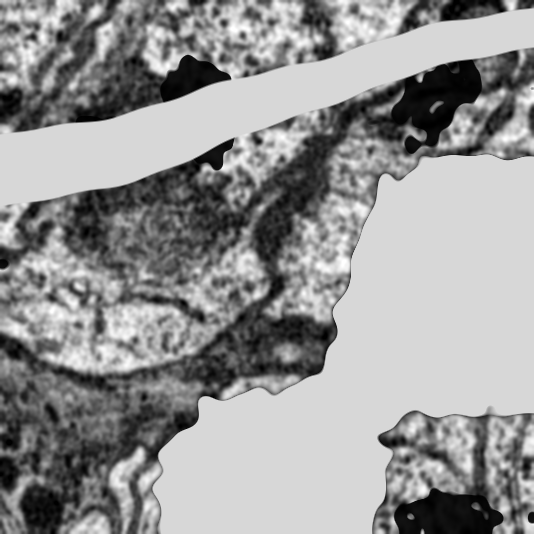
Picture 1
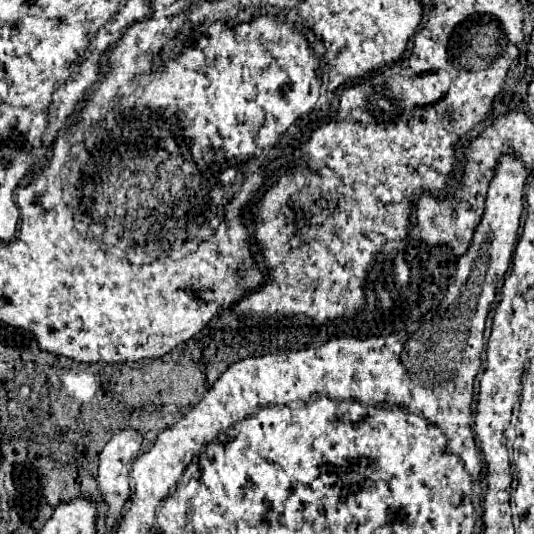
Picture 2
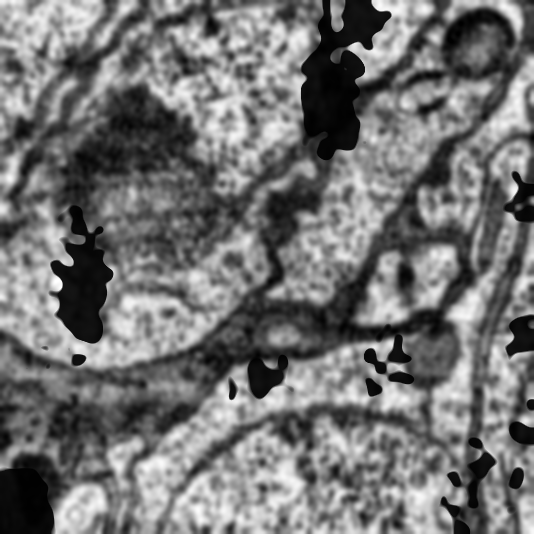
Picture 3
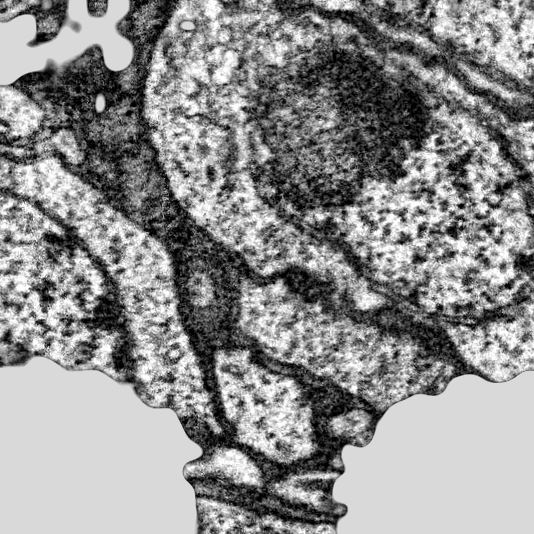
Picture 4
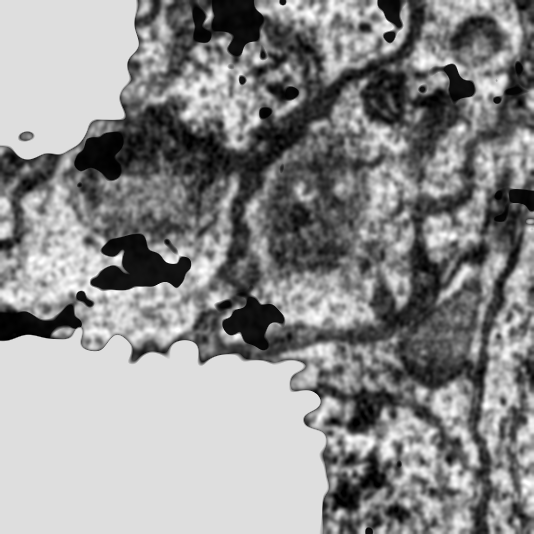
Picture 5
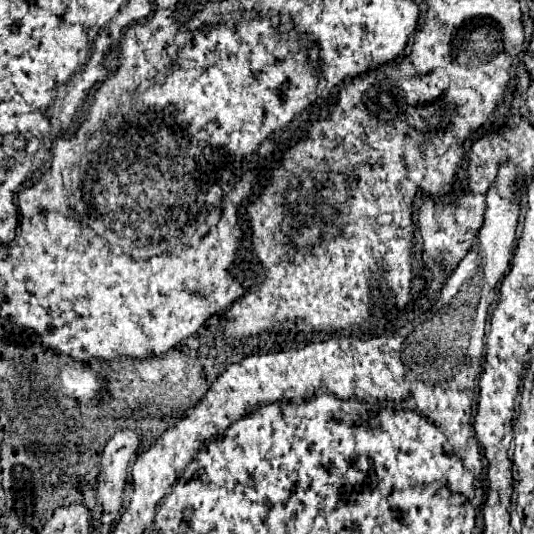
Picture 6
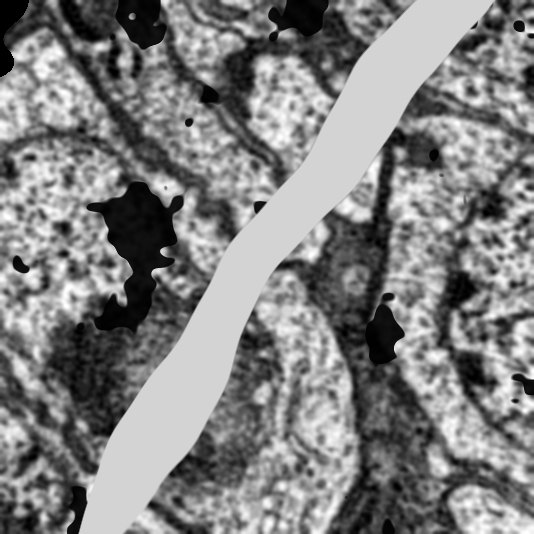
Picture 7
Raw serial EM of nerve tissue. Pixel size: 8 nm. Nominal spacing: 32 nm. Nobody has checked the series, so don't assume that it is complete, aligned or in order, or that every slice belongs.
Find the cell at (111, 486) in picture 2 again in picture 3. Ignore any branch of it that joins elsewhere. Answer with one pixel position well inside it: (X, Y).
(119, 457)

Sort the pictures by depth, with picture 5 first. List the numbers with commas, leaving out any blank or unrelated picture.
5, 6, 2, 1, 3, 4, 7

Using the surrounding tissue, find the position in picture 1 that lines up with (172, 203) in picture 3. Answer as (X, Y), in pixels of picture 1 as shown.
(178, 226)

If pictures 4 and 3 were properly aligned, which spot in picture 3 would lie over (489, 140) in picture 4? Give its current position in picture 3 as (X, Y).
(164, 33)

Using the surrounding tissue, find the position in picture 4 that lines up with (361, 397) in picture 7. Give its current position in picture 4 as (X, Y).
(156, 182)

